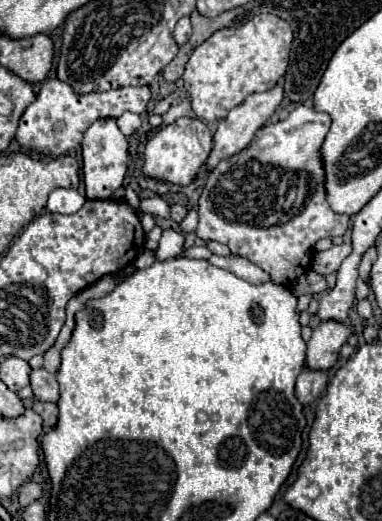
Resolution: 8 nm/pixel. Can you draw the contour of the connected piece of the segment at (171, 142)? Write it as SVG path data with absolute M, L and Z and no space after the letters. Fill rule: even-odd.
M178 118L174 124L158 130L148 142L144 150L144 172L152 178L160 178L170 184L188 186L198 170L206 164L208 152L212 150L212 132L198 118Z

